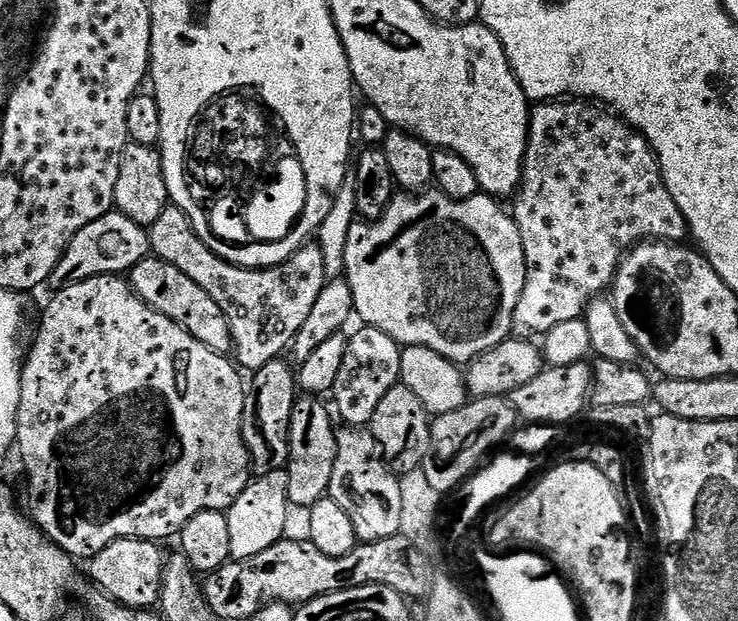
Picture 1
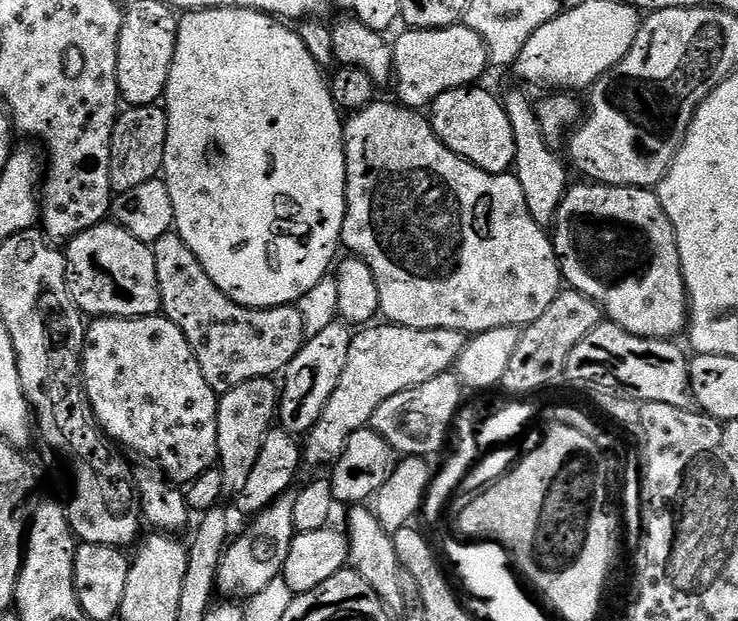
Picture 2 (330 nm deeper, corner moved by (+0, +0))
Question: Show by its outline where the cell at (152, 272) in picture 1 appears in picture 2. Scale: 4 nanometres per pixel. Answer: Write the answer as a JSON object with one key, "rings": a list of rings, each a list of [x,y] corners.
{"rings":[[[105,222],[82,230],[82,234],[67,241],[64,265],[70,298],[85,317],[121,316],[123,320],[130,320],[134,316],[155,316],[161,311],[158,270],[154,266],[151,247],[130,235],[121,224]]]}

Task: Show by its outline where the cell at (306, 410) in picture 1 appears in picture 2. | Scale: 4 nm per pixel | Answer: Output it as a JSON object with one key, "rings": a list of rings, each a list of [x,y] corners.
{"rings":[[[337,318],[326,330],[307,337],[298,354],[282,373],[282,387],[278,392],[278,424],[293,436],[303,437],[316,424],[342,370],[346,366],[346,354],[350,354],[350,342],[354,332],[343,320]]]}

